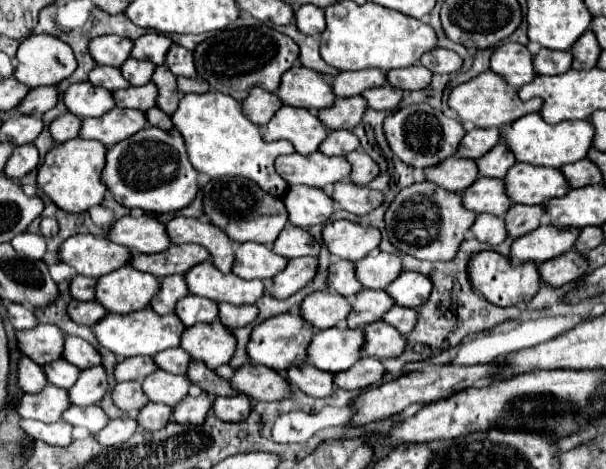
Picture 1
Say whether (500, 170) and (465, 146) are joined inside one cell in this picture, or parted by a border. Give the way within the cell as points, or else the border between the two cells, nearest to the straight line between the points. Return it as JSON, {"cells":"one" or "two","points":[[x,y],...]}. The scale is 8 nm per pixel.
{"cells":"two","points":[[476,160],[483,157],[490,149],[493,149],[501,138]]}

